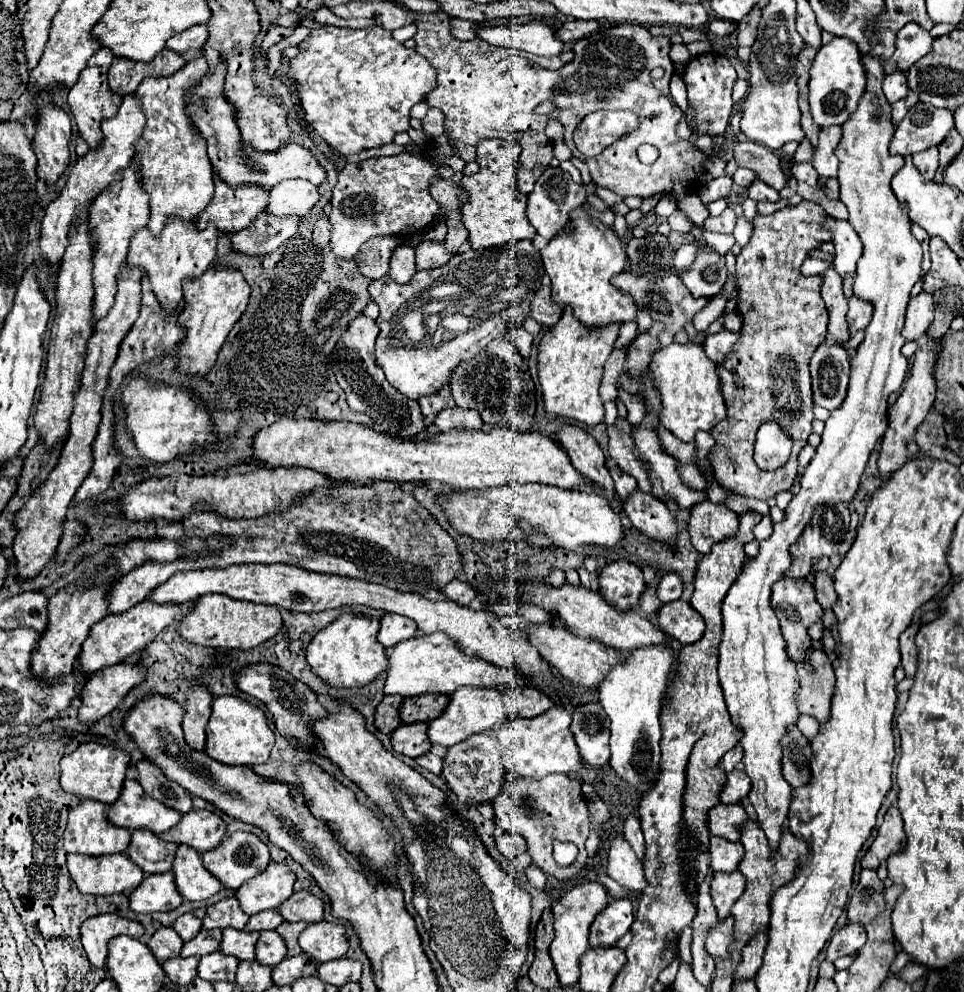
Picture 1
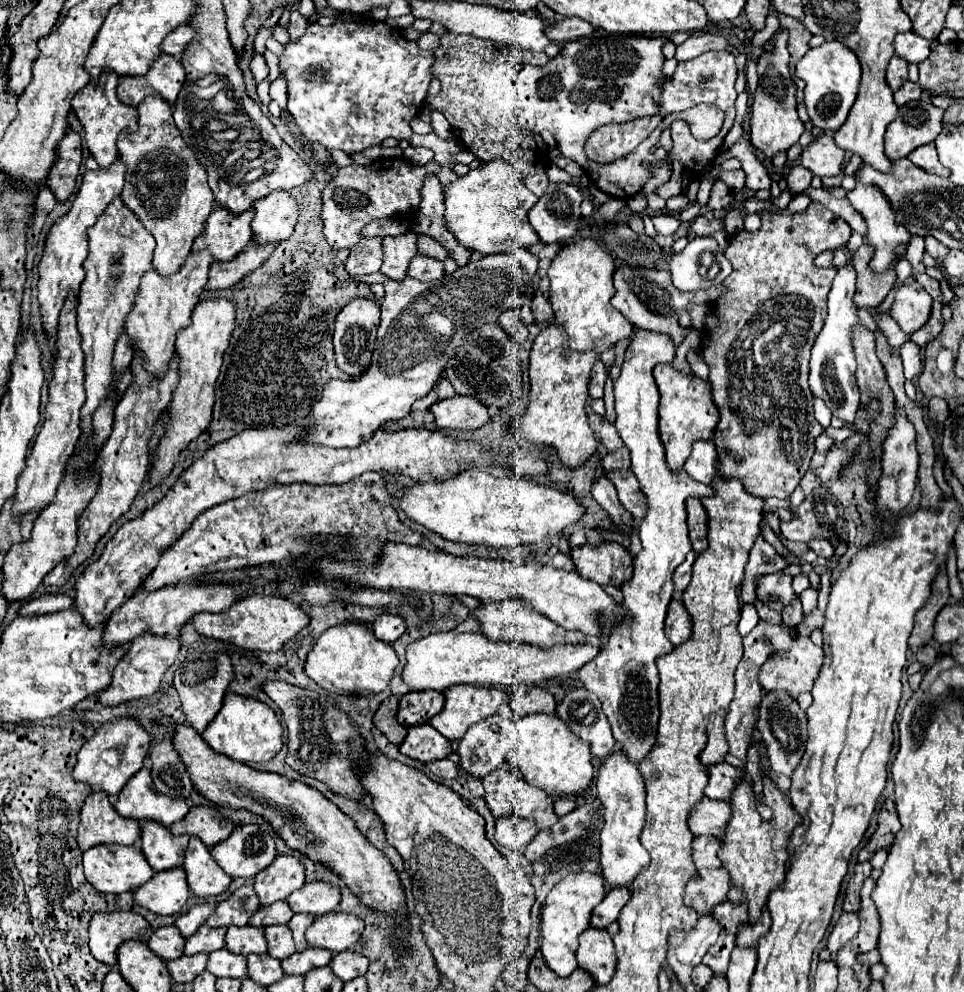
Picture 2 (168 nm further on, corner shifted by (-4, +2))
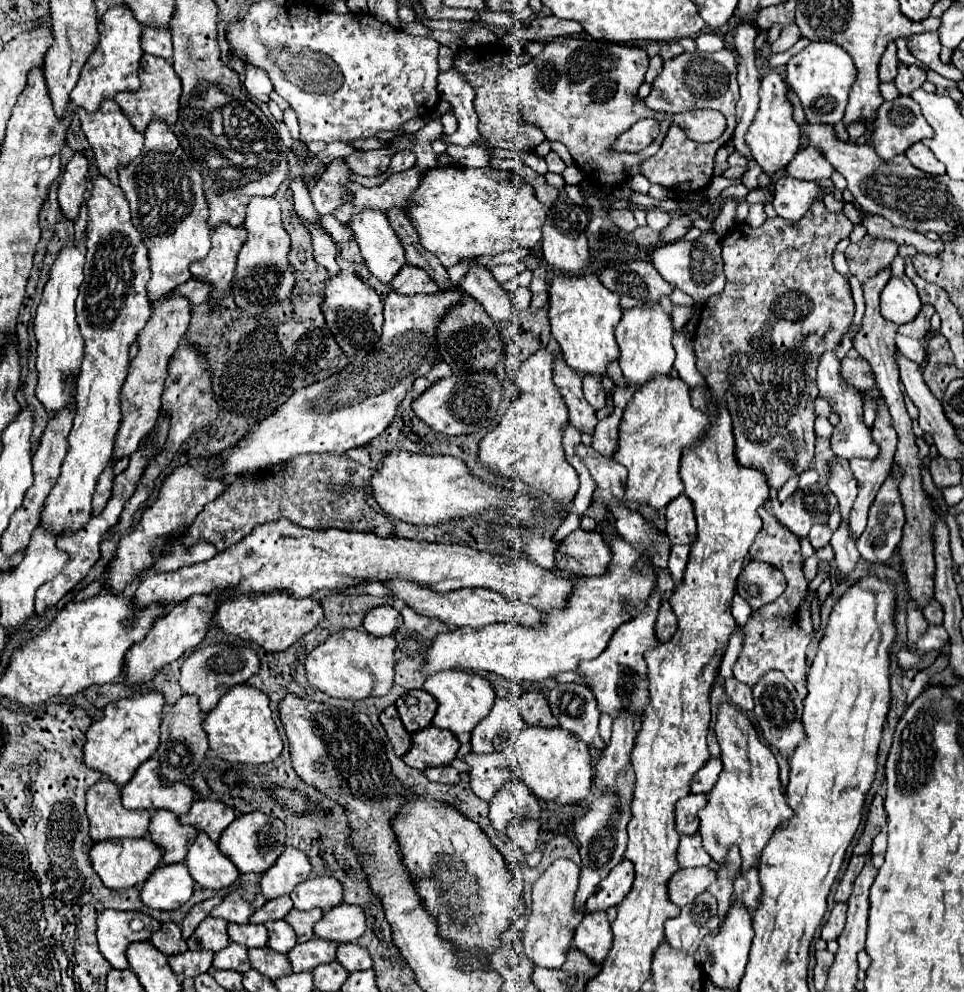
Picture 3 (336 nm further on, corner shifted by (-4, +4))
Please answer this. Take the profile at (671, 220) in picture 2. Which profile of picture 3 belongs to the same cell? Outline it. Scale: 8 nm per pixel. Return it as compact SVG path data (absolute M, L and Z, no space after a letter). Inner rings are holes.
M659 208L647 210L647 226L653 228L653 230L657 230L657 232L661 232L667 226L669 220L671 220L671 214L669 212L663 212Z

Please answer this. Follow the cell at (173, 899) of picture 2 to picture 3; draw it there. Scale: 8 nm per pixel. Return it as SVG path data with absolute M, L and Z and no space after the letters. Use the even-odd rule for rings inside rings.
M161 864L147 878L141 900L153 910L177 910L193 894L195 880L191 878L187 864Z

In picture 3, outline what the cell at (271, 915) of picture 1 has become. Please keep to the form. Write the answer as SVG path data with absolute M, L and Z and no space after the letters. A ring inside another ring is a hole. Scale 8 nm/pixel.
M279 896L275 900L269 900L263 908L259 908L253 916L251 916L251 924L263 924L269 920L281 920L285 918L293 908L293 900L289 896Z

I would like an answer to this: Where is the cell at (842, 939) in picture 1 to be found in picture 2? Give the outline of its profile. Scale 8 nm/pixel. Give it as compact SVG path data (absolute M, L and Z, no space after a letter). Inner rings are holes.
M845 912L845 914L839 918L839 922L835 924L833 932L829 934L827 950L829 950L831 954L837 954L839 948L843 948L843 944L847 944L847 940L853 940L853 938L855 938L855 932L859 932L859 916Z

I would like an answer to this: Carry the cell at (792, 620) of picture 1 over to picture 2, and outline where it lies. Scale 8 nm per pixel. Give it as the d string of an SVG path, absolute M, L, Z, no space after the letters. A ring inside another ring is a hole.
M783 572L763 576L759 582L759 588L757 588L759 600L763 600L763 604L767 604L771 610L783 612L785 604L797 600L797 594L793 592L791 580L793 578Z

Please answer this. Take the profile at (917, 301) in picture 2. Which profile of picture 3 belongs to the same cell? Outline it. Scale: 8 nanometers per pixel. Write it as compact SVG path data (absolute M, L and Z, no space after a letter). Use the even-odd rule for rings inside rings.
M891 276L887 286L881 294L881 312L883 318L895 322L895 324L907 324L911 322L921 310L921 300L917 296L917 290L913 282L905 276Z

